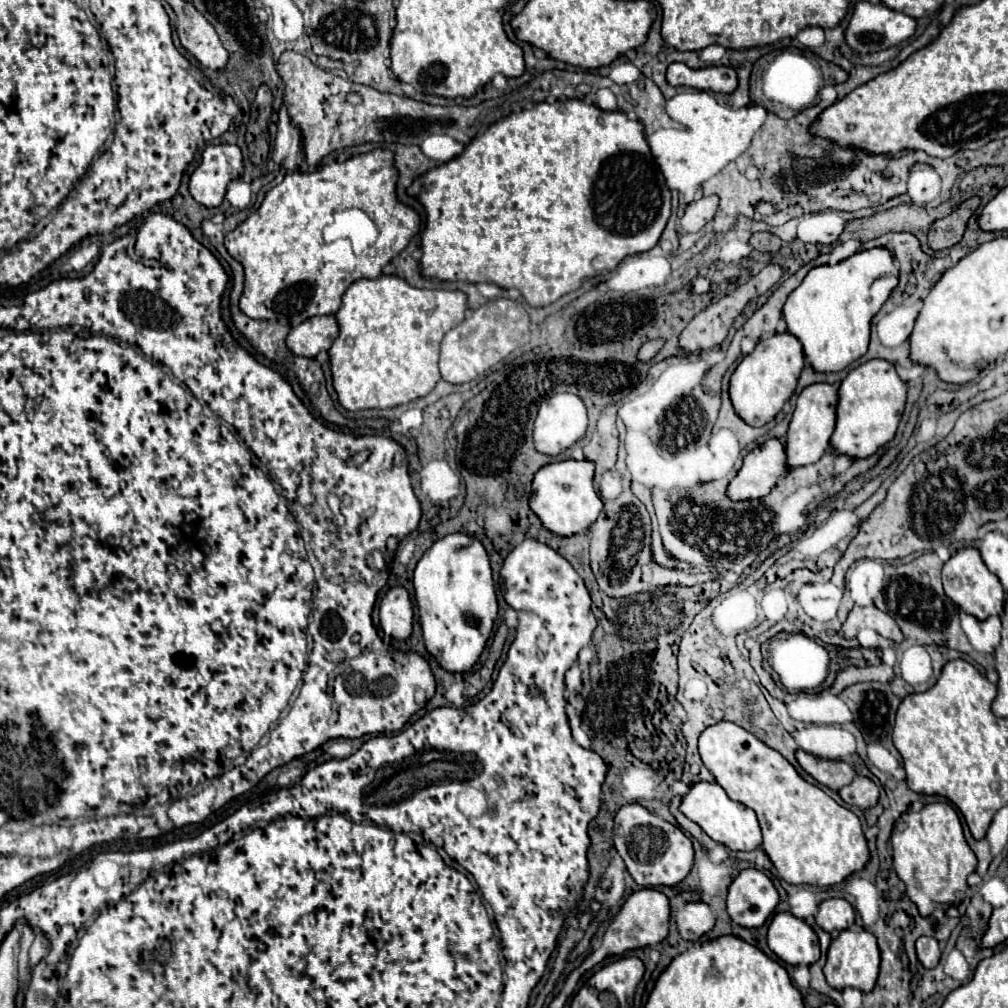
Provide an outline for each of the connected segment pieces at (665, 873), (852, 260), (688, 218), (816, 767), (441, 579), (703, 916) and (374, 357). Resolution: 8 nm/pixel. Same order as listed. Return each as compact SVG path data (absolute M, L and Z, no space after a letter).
M625 804L617 812L613 842L619 856L625 860L629 874L643 888L675 886L689 874L693 866L693 842L683 834L683 830L651 814L641 804Z
M873 248L873 250L857 252L835 266L813 268L805 276L801 286L797 286L789 294L789 298L781 310L783 320L787 322L787 332L793 334L801 342L803 354L815 372L821 372L821 374L823 372L839 372L839 370L847 368L849 364L853 364L855 360L859 360L867 352L869 334L871 334L871 318L881 310L881 306L889 298L891 290L897 286L897 282L899 282L897 276L899 276L899 270L895 268L895 260L893 260L891 252L885 248Z
M715 194L691 202L687 206L683 218L679 220L679 234L701 230L707 222L713 220L713 216L717 212L717 206L719 206L719 198Z
M803 750L797 752L797 760L801 768L811 774L819 784L831 788L831 790L841 790L855 778L855 770L847 762L833 762L833 760L819 760L817 756L811 756Z
M463 534L437 540L417 562L413 586L427 652L451 674L469 672L479 660L497 618L495 584L483 544Z
M689 902L685 908L681 908L675 916L679 934L683 940L699 940L715 926L715 916L711 908L703 902Z
M381 274L375 280L357 280L343 294L343 304L335 314L339 320L339 338L329 350L333 388L343 408L393 408L415 398L427 396L441 380L437 362L443 336L463 322L467 296L461 290L425 290L411 286L405 278Z

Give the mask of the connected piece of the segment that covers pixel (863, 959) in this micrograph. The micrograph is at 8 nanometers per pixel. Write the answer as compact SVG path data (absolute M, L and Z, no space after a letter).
M843 930L829 946L827 964L825 964L823 972L825 972L829 986L839 992L845 988L857 988L861 992L871 992L877 982L877 976L879 976L879 962L881 962L881 958L879 958L877 940L869 930L861 930L861 932Z

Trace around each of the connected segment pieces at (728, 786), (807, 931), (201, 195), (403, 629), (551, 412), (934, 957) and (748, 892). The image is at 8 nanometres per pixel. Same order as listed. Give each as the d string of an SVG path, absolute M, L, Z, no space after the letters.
M717 722L715 726L709 726L699 736L699 754L705 766L713 772L717 784L727 792L727 796L735 802L749 806L757 814L763 830L763 850L767 852L785 882L825 888L843 882L853 872L863 870L869 862L869 848L859 818L849 808L839 806L821 788L803 780L777 750L763 744L745 728L733 722Z
M789 912L775 914L775 918L769 924L767 940L769 940L771 952L775 952L785 964L791 964L791 966L811 966L813 962L819 960L819 940L817 940L817 934L811 930L811 926L807 926L803 920L797 920Z
M209 144L203 150L199 168L191 174L189 192L205 208L217 208L227 192L227 184L243 174L243 154L235 144Z
M391 588L381 600L379 624L385 636L395 640L407 640L411 636L413 608L405 588Z
M555 394L539 406L533 442L541 454L557 456L585 436L587 410L579 396Z
M923 936L917 940L917 958L925 968L935 968L941 958L941 948L935 938Z
M755 868L741 870L729 886L727 912L743 928L759 928L775 912L779 894L773 882Z

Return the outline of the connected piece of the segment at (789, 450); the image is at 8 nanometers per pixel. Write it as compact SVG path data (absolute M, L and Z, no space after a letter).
M811 384L799 394L797 406L785 436L785 454L787 454L789 470L799 466L809 466L827 452L829 438L835 428L835 406L837 406L837 386L833 384Z

